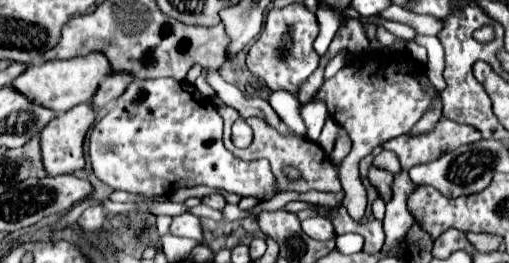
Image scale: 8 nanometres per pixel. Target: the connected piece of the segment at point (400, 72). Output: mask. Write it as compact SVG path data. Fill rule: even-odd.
M366 52L356 60L348 62L336 76L328 78L320 92L314 96L328 106L328 114L336 124L340 124L348 136L352 138L352 150L340 164L340 180L344 188L342 206L348 210L352 220L364 218L366 212L366 188L360 180L358 164L364 156L372 154L372 150L404 132L410 132L412 126L420 120L420 116L430 108L434 98L434 88L422 90L416 82L414 74L420 70L416 62L406 62L406 56L390 56Z

